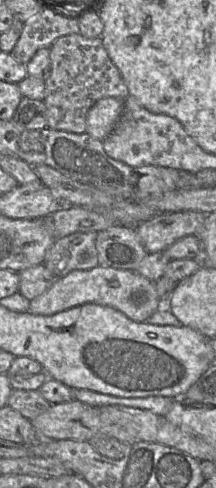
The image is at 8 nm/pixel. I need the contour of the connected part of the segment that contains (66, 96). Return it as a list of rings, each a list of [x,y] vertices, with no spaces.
[[[80,33],[57,38],[50,46],[51,71],[45,81],[47,128],[72,133],[86,132],[89,109],[99,99],[114,97],[124,100],[128,88],[118,68],[103,46],[102,38],[85,38]]]

